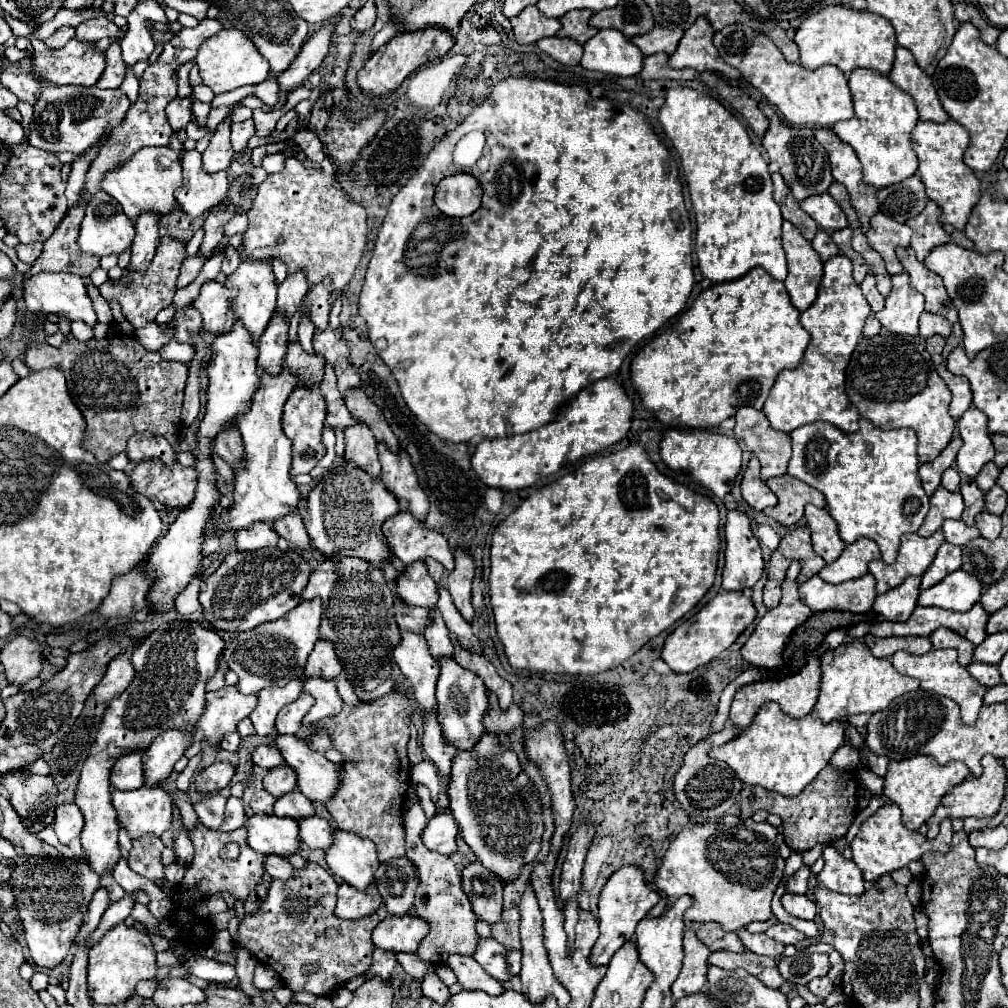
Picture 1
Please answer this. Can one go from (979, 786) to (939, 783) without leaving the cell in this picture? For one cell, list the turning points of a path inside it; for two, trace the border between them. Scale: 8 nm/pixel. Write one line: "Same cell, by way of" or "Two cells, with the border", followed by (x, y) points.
Two cells, with the border (926, 822), (934, 814), (942, 797), (951, 788), (954, 788), (958, 783), (962, 783), (962, 781), (965, 781), (970, 776)

